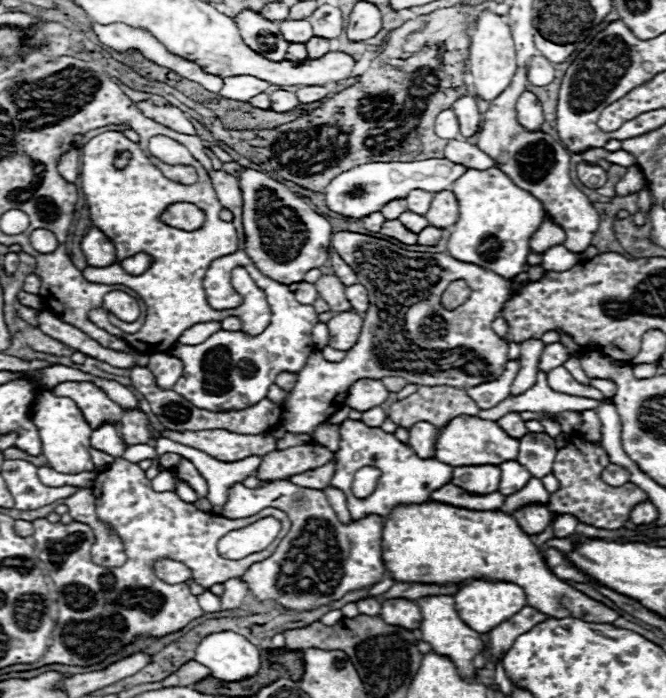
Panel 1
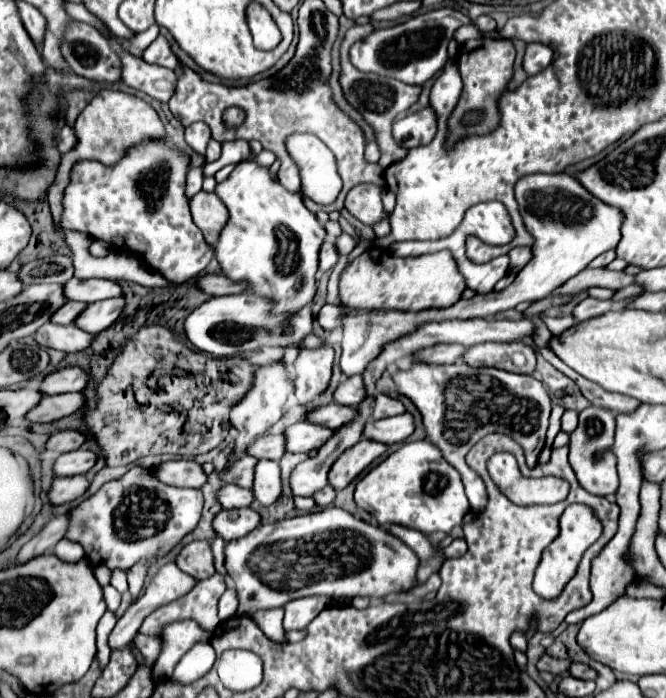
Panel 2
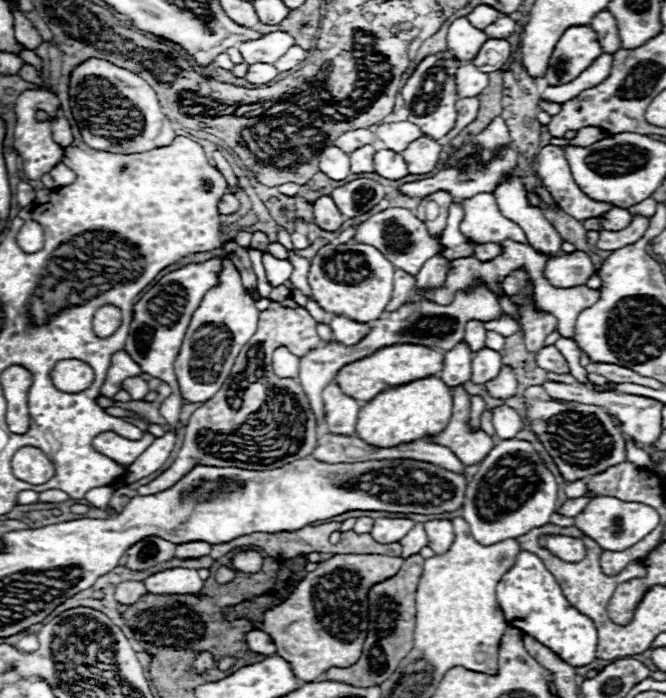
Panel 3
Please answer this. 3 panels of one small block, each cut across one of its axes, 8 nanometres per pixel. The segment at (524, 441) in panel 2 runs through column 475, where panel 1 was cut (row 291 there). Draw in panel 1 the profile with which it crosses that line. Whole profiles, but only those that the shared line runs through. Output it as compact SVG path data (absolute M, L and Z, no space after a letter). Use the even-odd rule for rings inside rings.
M356 232L332 234L332 248L358 274L358 282L368 290L370 308L364 314L364 326L362 326L358 342L354 344L352 350L346 352L346 358L342 362L328 362L322 358L320 350L314 350L310 354L310 360L306 362L306 366L298 372L296 386L290 390L290 396L284 404L282 420L280 420L280 424L288 432L308 434L308 436L314 434L318 424L322 424L336 410L342 408L342 404L346 400L346 392L350 390L350 384L354 384L356 380L362 380L362 378L382 380L382 378L394 374L394 376L406 378L410 384L418 384L418 386L422 386L422 384L426 384L426 386L450 384L456 388L472 388L472 386L478 386L484 382L498 380L502 376L504 366L508 362L508 342L498 338L492 332L492 322L494 322L496 314L500 312L500 308L504 306L504 302L512 296L512 282L508 282L502 276L498 276L490 270L484 270L476 264L464 264L460 260L454 260L448 254L408 252L408 250L402 250L402 248L386 242L386 240L372 238L366 234L356 234ZM458 278L468 282L472 294L458 308L446 310L440 302L442 292L448 288L450 282L454 282ZM388 326L396 328L396 330L402 328L402 330L398 330L400 336L394 336L394 340L390 340L390 342L394 342L394 348L388 348L388 346L392 346L392 344L386 344L388 338L376 336L378 328L388 328Z

